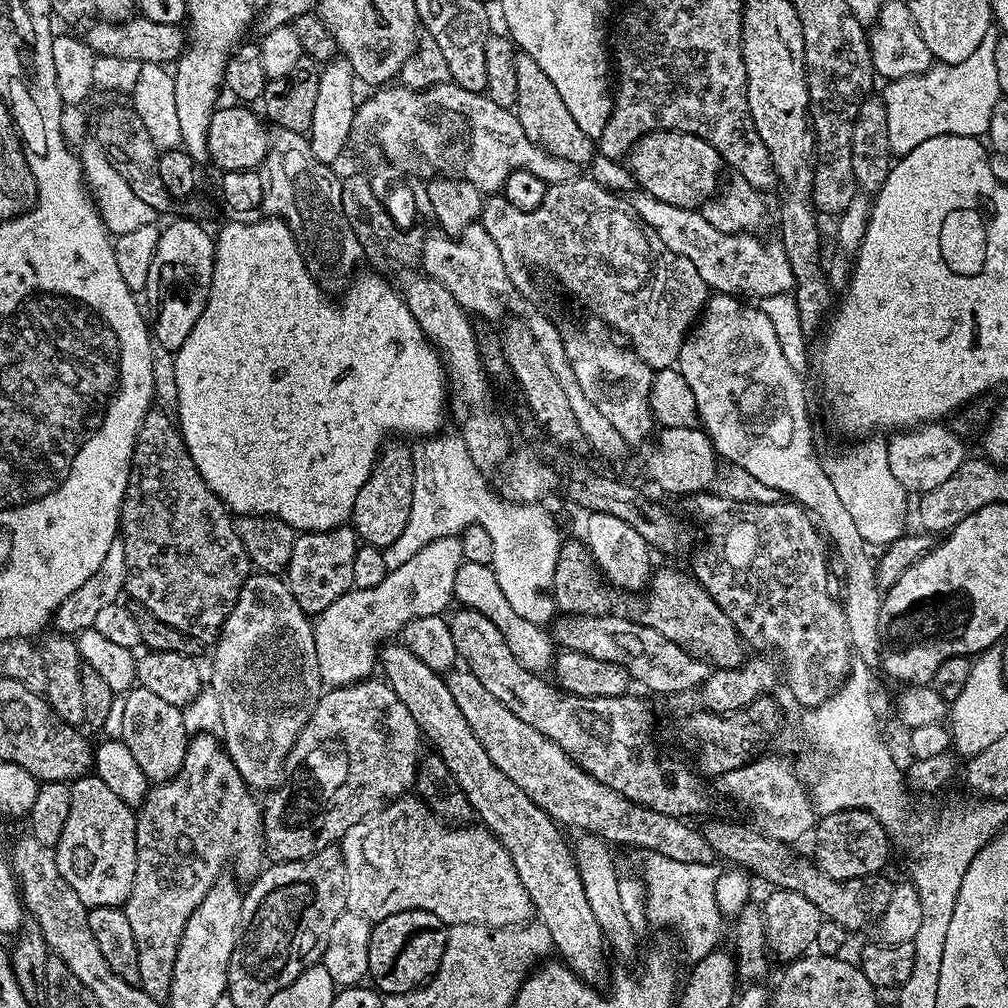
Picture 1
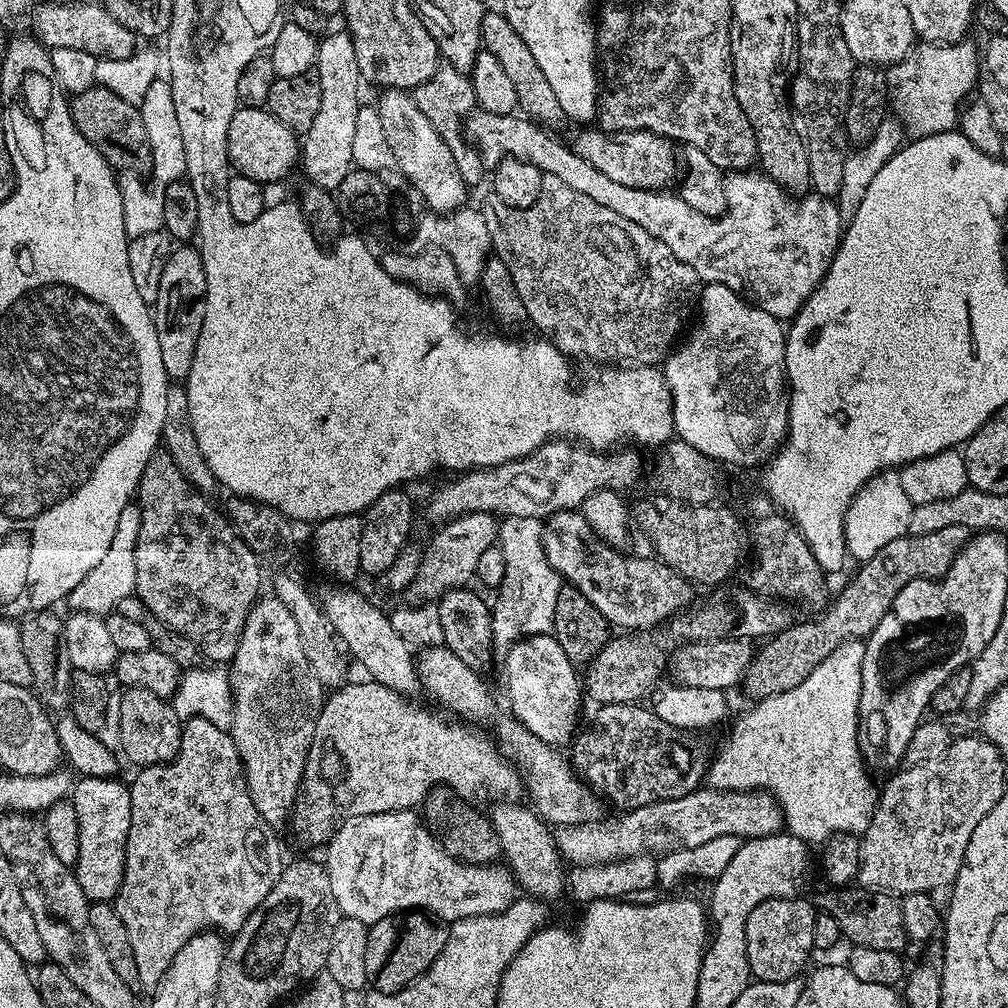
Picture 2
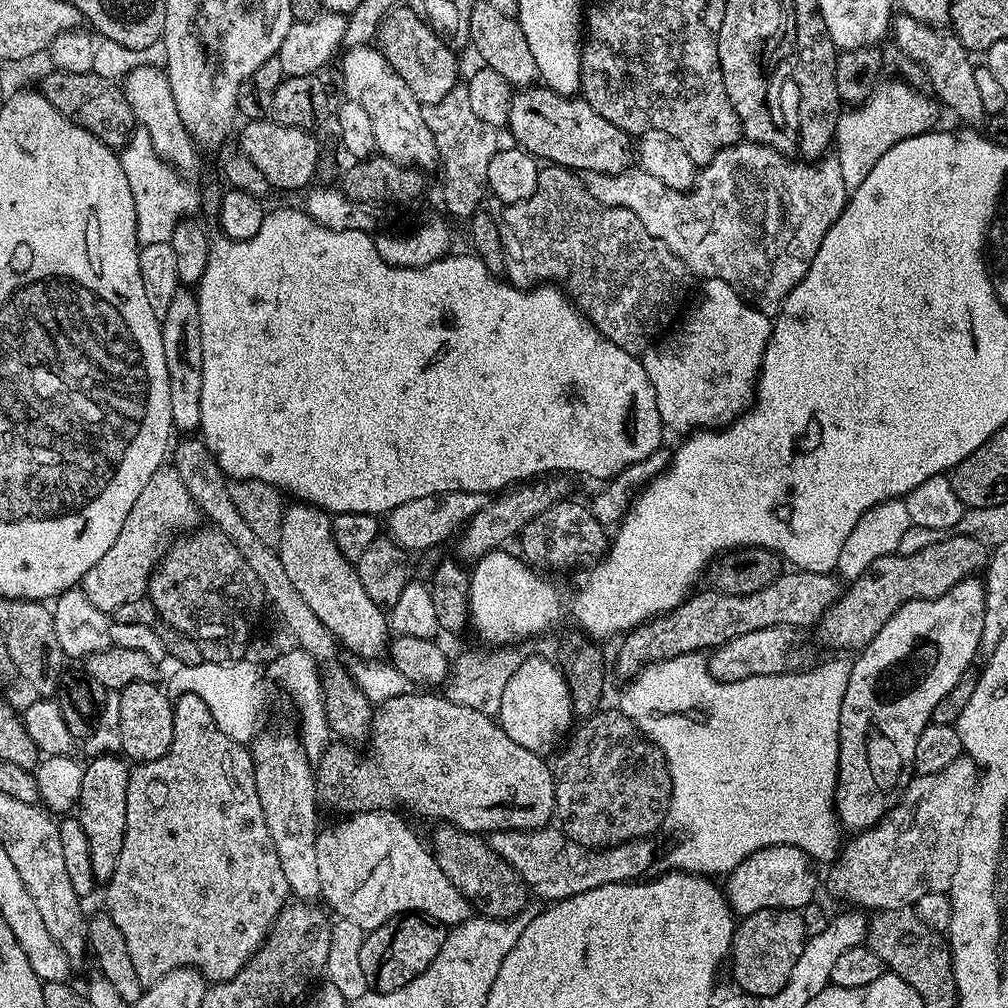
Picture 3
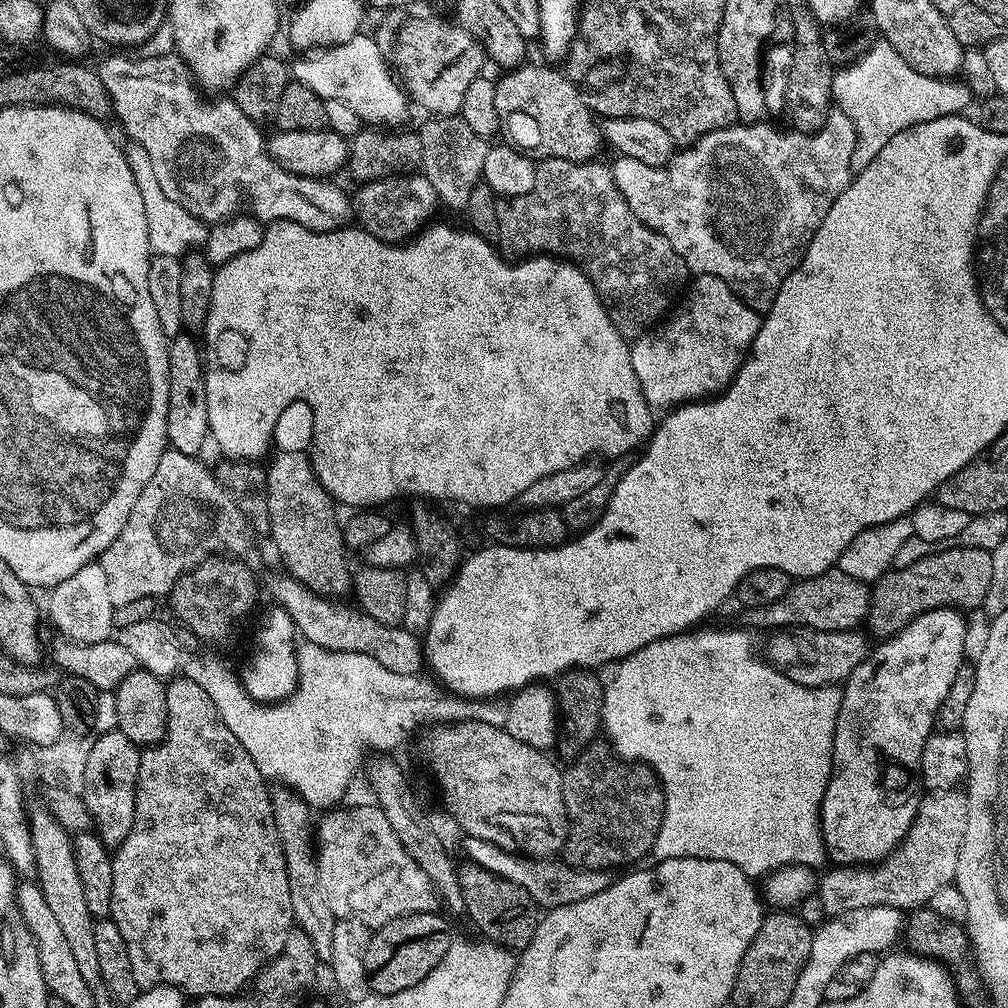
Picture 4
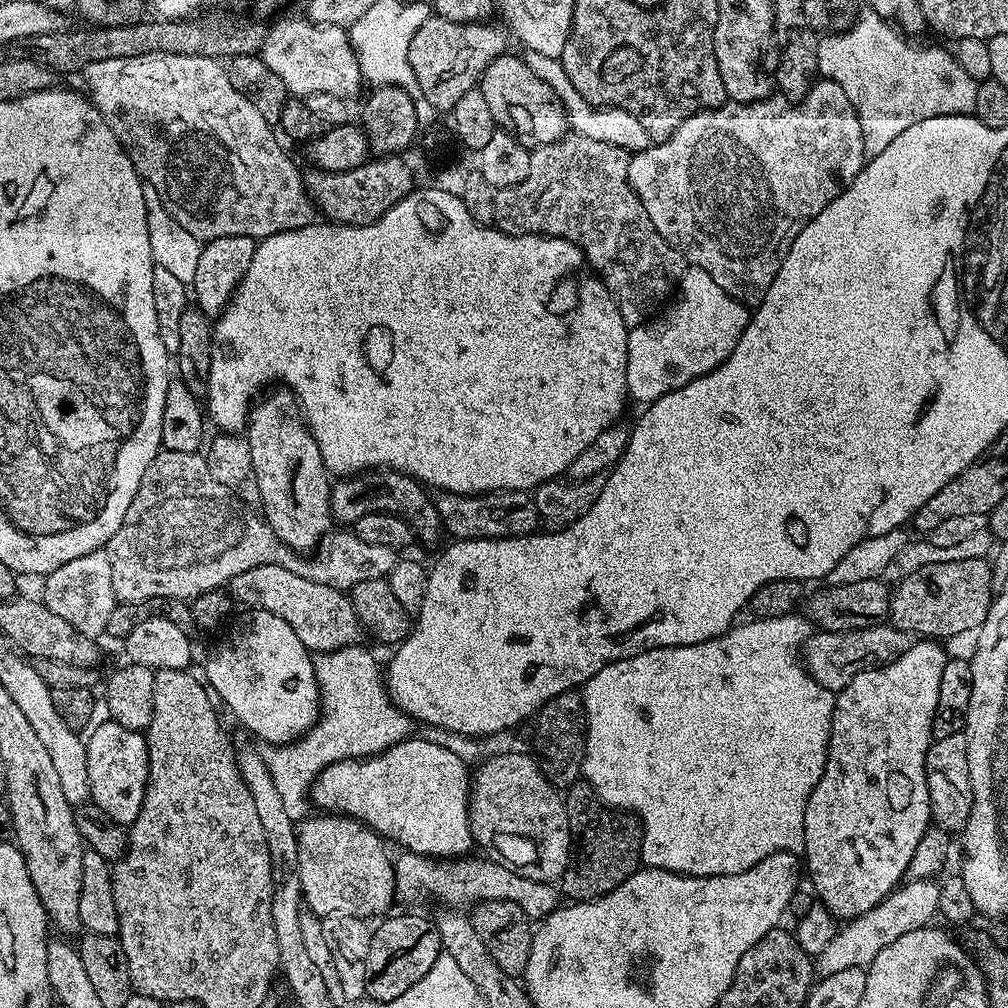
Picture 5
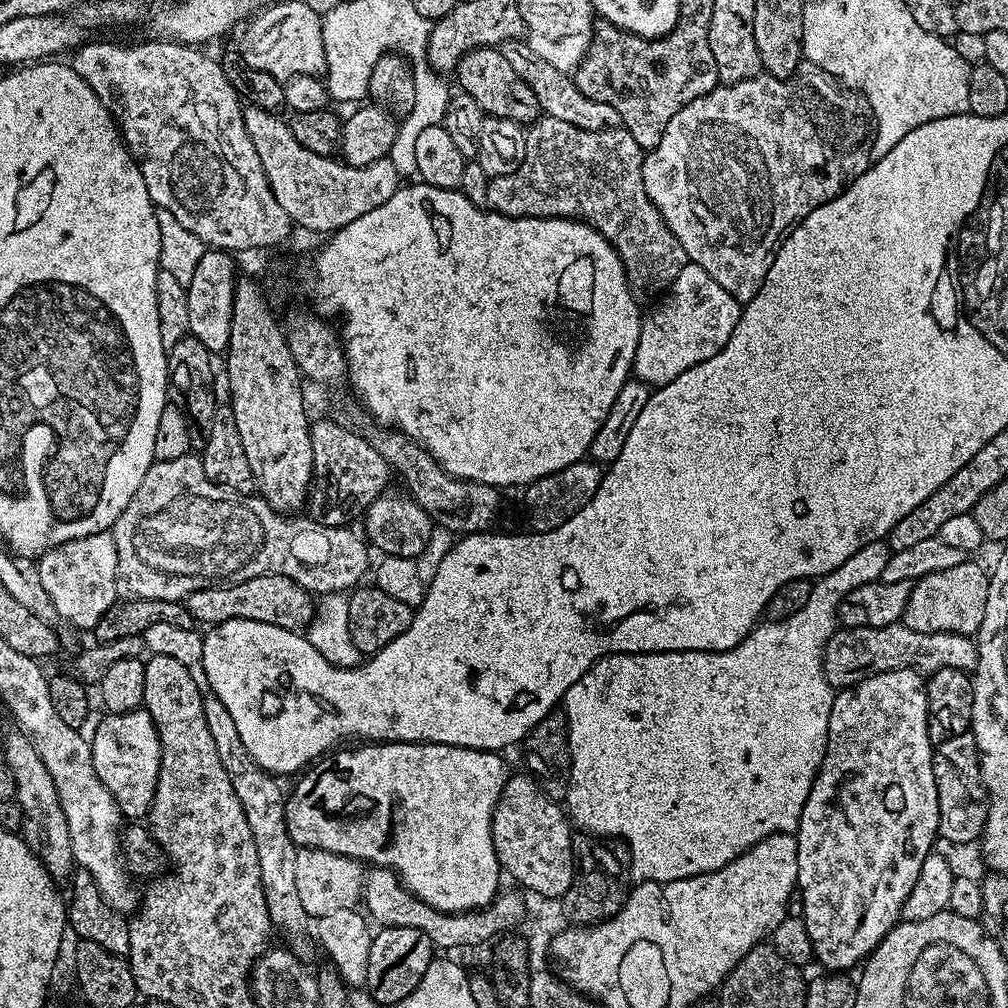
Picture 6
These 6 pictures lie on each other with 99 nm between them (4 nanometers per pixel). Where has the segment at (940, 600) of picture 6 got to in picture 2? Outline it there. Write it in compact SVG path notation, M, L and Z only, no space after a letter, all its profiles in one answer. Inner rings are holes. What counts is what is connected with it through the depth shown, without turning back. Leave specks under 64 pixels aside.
M946 526L943 530L934 530L930 534L894 538L894 542L882 546L882 550L878 550L878 554L874 554L874 558L863 561L857 567L860 569L853 574L852 581L833 598L832 605L830 605L830 600L821 616L816 616L813 620L804 620L801 624L793 622L778 635L767 637L761 643L764 645L755 649L750 666L744 671L742 679L742 689L744 688L745 694L749 696L749 701L765 700L774 694L794 690L794 686L798 686L805 680L810 674L810 670L814 670L814 666L818 666L818 662L830 658L830 654L834 654L834 650L838 650L838 646L842 646L842 642L867 638L876 629L878 622L882 622L882 614L886 614L886 610L890 610L890 606L894 602L894 598L898 598L898 590L902 590L902 586L915 580L939 580L940 577L945 576L950 570L954 558L958 558L958 554L967 546L973 535L973 529L966 526Z

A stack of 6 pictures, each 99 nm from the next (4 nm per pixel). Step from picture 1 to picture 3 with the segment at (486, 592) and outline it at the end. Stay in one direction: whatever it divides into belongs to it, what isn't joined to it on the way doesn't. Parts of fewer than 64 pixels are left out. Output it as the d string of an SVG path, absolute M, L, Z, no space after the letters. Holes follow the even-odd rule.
M532 656L526 660L521 659L517 663L515 669L512 671L511 678L509 682L507 682L506 687L502 692L502 703L499 706L496 718L500 728L506 731L506 734L508 734L514 742L517 742L518 746L523 746L526 748L526 750L530 750L532 753L538 753L543 756L549 755L548 752L552 749L555 751L557 746L569 735L569 732L573 727L572 720L574 721L572 703L570 702L569 687L566 686L565 676L561 673L559 665L555 661L550 662L548 659L540 656Z

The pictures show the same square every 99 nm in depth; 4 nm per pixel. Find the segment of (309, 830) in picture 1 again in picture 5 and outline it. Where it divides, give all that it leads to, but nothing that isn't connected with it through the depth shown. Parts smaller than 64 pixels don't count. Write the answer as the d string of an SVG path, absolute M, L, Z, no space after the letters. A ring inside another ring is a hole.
M508 752L505 756L490 757L477 772L475 769L470 780L468 817L475 847L480 847L479 851L495 863L521 873L536 864L535 879L543 884L559 881L570 866L574 841L564 809L564 796L544 777L544 769L535 755Z

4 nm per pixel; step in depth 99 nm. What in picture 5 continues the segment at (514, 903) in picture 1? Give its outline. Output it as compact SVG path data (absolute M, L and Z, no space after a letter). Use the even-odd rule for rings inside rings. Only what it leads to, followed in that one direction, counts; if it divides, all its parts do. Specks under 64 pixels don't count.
M312 814L299 821L296 837L300 890L307 911L321 918L338 914L373 918L372 916L379 917L389 911L387 908L397 899L394 860L391 855L388 857L389 845L373 828L360 823L359 820L349 820L347 816Z

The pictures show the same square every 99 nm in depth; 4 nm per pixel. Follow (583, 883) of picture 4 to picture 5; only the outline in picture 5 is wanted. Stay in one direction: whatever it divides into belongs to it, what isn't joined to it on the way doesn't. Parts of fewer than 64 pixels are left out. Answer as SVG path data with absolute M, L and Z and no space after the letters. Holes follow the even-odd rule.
M401 851L393 861L395 870L396 894L400 902L418 904L426 898L436 898L446 902L448 906L464 906L460 904L474 904L485 900L512 901L521 906L528 915L528 919L539 922L552 913L561 903L562 896L555 892L552 884L543 884L541 880L531 875L510 870L508 867L495 863L484 856L470 858L434 859L429 856L418 855L416 852Z

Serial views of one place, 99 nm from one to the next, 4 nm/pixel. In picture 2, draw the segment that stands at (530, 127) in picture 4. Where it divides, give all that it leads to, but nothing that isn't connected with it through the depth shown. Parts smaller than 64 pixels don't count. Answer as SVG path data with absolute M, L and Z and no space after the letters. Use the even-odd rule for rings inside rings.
M584 126L573 140L570 147L578 158L590 162L598 174L606 174L613 182L630 186L638 190L655 192L669 187L672 179L678 176L678 152L673 141L666 136L659 136L651 131L605 132L596 126Z

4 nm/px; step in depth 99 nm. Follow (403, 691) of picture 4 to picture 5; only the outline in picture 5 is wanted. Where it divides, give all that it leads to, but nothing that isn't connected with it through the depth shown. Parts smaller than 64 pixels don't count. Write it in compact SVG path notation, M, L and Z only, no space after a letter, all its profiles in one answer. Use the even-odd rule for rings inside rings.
M353 646L350 648L339 648L333 652L321 652L315 657L314 663L316 665L316 684L320 688L320 718L316 721L315 726L310 731L305 732L299 740L291 744L278 744L275 746L268 746L263 749L262 755L266 766L270 770L270 776L274 778L274 787L278 789L278 795L282 798L282 803L286 805L286 814L290 814L290 818L294 822L299 822L309 815L310 812L310 800L309 792L313 782L316 781L316 775L322 770L326 770L328 766L336 762L342 762L343 760L363 760L369 756L378 756L381 752L386 751L390 746L395 744L401 744L404 740L409 739L413 735L412 727L414 727L414 721L412 717L405 714L401 708L397 708L392 703L392 698L388 694L386 687L386 676L382 671L382 664L379 664L370 653L364 649L364 646Z

